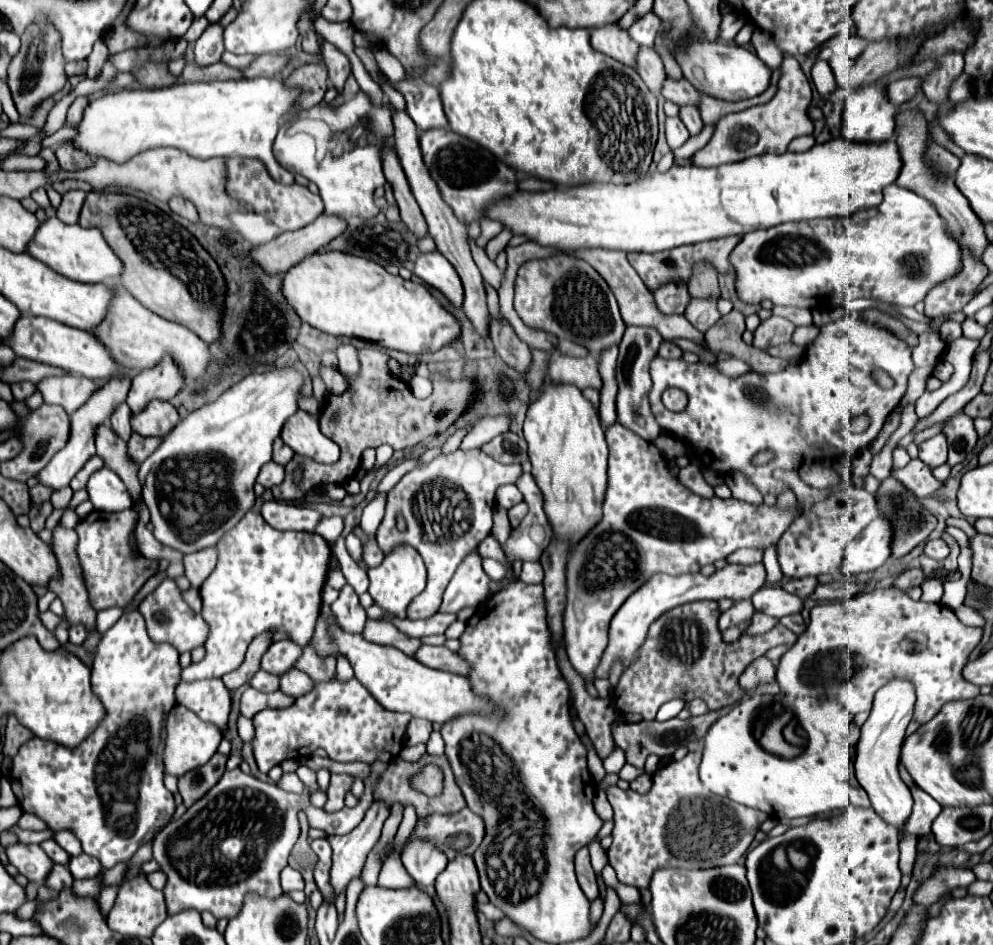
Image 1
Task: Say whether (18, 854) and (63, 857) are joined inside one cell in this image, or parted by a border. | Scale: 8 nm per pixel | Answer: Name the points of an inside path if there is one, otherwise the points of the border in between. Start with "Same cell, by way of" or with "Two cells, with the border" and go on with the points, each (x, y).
Two cells, with the border (40, 844), (40, 847), (46, 852), (46, 855), (48, 855), (48, 857), (55, 864)

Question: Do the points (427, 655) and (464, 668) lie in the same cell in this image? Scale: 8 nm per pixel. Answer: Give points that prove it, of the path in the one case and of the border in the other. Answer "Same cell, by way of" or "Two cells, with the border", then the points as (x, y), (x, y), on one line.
Same cell, by way of (445, 659)

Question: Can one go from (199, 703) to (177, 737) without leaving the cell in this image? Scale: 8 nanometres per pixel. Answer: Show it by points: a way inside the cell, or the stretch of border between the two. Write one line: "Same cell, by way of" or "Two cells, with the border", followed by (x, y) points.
Two cells, with the border (176, 703), (184, 705), (184, 707), (193, 711), (205, 722), (215, 723), (223, 732)

